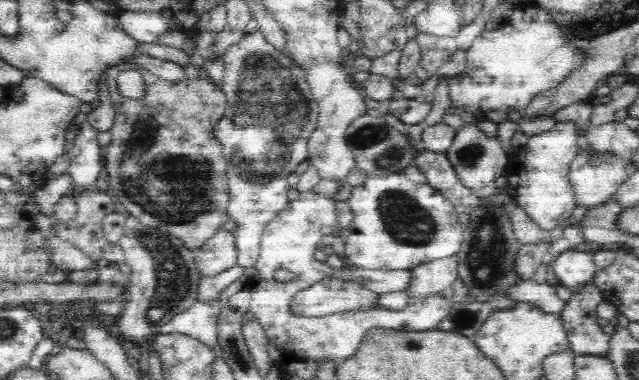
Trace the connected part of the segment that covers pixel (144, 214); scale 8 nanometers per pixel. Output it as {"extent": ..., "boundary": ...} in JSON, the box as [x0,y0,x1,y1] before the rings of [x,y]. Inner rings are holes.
{"extent":[105,62,229,252],"boundary":[[[133,62],[117,64],[107,70],[105,84],[111,96],[111,104],[115,108],[115,122],[111,126],[111,144],[105,150],[105,168],[109,176],[109,192],[111,196],[127,208],[127,216],[133,216],[141,224],[149,228],[157,228],[161,232],[171,234],[181,240],[187,250],[195,252],[209,242],[221,226],[229,220],[229,170],[227,160],[223,156],[223,144],[215,138],[215,124],[223,120],[227,112],[227,96],[215,84],[207,82],[205,74],[197,78],[181,78],[177,82],[163,80],[141,68]],[[125,70],[137,70],[143,74],[145,94],[143,98],[125,98],[117,88],[119,74]]]}

